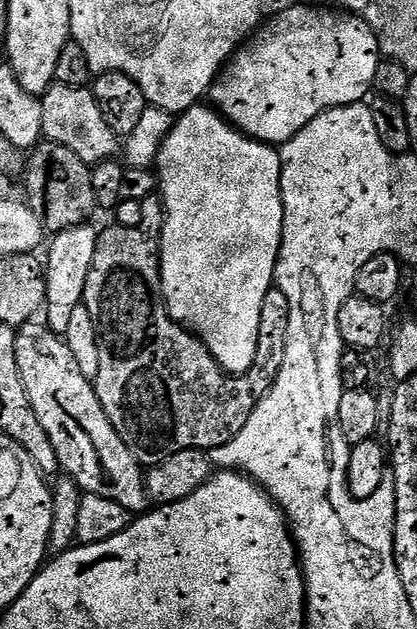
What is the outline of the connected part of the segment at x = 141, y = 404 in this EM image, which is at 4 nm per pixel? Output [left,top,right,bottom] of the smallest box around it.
[82,195,290,466]

